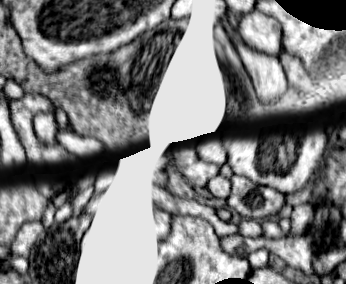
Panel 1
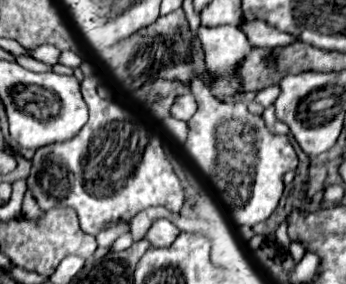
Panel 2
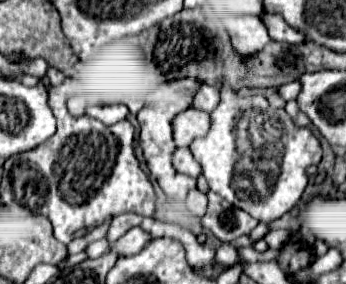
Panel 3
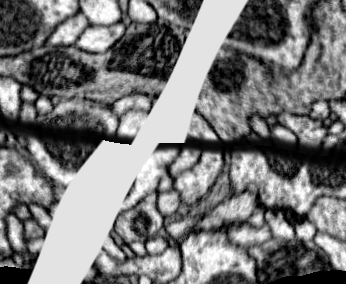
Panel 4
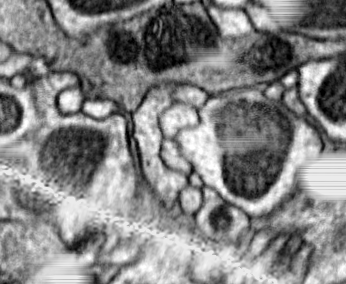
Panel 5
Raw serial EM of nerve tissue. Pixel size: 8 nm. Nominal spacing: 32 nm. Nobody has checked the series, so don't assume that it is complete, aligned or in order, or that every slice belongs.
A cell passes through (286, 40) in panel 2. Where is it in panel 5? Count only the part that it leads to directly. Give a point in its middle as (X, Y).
(262, 20)

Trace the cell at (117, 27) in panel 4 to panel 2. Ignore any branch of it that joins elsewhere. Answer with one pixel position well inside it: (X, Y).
(224, 44)

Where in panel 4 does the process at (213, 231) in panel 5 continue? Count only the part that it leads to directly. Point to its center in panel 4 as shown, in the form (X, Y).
(137, 226)

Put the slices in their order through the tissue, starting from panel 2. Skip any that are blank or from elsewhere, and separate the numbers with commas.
2, 3, 1, 5, 4

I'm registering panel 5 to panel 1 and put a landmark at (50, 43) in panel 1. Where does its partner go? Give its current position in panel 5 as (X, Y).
(78, 14)

